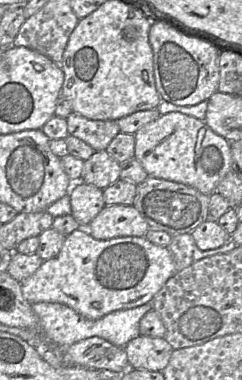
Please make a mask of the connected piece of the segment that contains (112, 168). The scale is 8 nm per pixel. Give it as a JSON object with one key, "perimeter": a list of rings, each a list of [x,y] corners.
{"perimeter":[[[106,150],[95,151],[95,153],[84,162],[80,181],[93,184],[104,190],[120,178],[120,173],[120,163],[113,159]]]}

